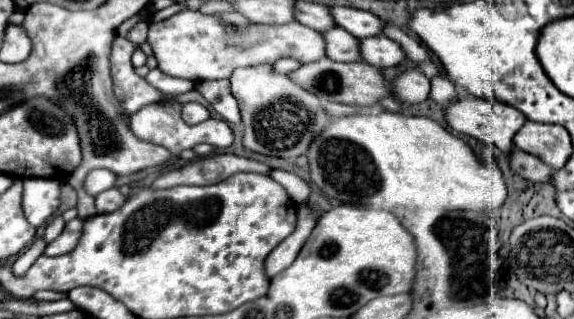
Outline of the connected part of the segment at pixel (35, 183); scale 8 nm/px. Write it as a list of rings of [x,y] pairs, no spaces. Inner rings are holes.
[[[27,178],[23,210],[31,226],[43,226],[61,204],[61,182],[55,178]]]

